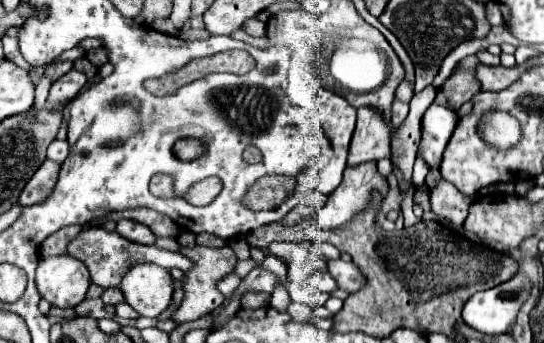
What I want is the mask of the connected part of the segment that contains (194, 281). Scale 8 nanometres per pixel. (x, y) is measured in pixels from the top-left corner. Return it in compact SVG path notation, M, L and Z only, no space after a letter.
M181 246L179 252L193 262L193 268L185 272L185 280L183 280L183 292L185 292L185 296L183 296L181 306L171 316L171 320L175 324L191 322L191 320L197 320L197 318L201 318L205 314L217 312L219 306L225 300L225 296L217 290L217 282L221 278L225 278L233 270L233 266L237 262L237 258L235 258L235 254L233 254L233 250L229 246L225 246L225 248L205 248L205 246L185 248L185 246Z

